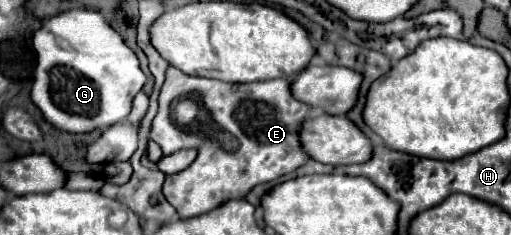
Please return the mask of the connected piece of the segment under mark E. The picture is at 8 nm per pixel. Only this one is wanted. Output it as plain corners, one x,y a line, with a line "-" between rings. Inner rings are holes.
168,68
166,82
158,96
158,114
152,120
150,136
162,148
164,156
182,148
196,148
200,152
192,166
188,166
184,172
166,176
162,188
166,200
176,208
180,218
194,218
214,210
226,200
244,198
250,188
260,182
270,182
278,176
294,172
308,160
308,154
298,142
298,128
304,118
308,118
308,106
290,94
288,78
258,84
226,84
220,80
188,76
178,68
-
184,94
200,96
214,122
238,138
238,152
228,154
220,148
200,148
198,136
186,134
170,122
170,102

